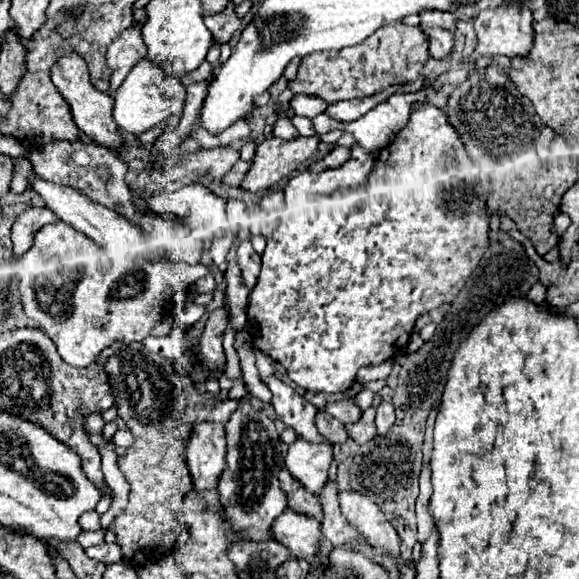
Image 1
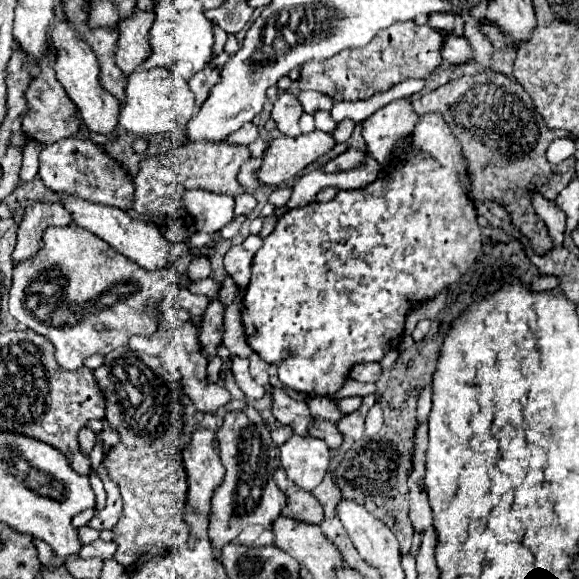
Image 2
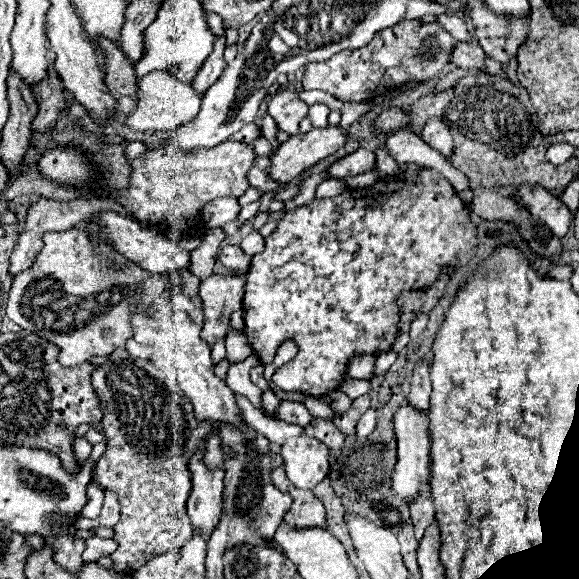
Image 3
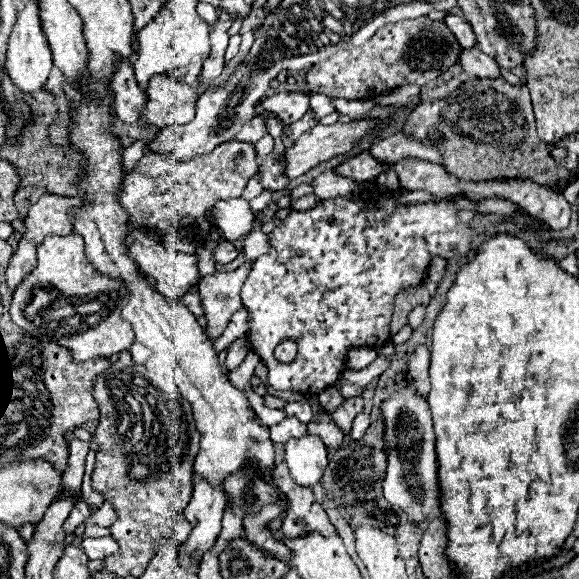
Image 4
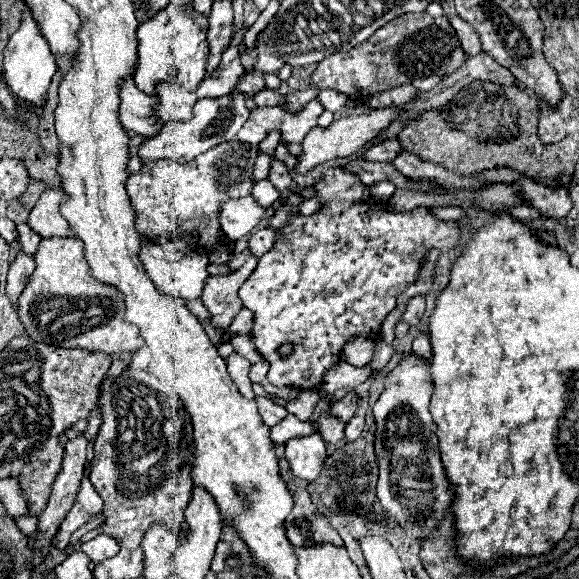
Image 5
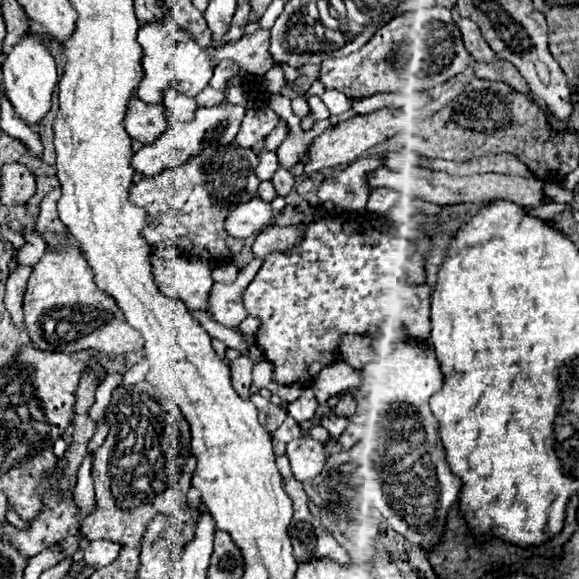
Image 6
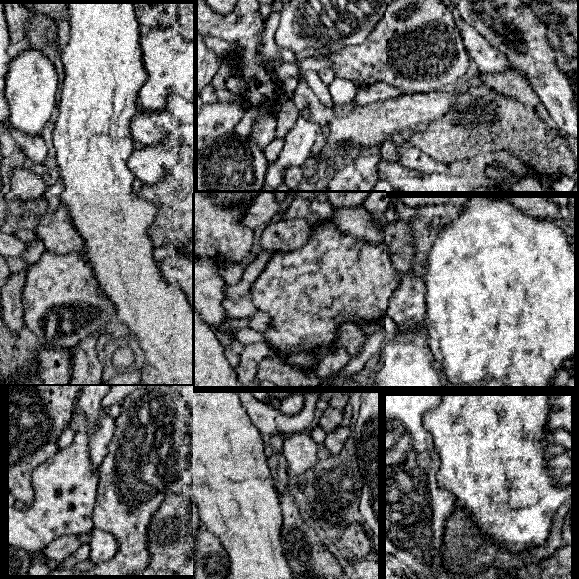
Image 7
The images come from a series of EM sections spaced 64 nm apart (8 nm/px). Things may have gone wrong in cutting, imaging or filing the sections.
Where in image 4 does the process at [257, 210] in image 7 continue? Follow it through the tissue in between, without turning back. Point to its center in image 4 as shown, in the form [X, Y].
[235, 217]

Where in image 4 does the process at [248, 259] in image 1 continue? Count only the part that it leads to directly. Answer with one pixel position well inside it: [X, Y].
[226, 253]

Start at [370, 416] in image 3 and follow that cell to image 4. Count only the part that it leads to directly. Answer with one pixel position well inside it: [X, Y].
[360, 426]

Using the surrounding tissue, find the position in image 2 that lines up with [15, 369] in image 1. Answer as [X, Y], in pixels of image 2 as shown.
[9, 370]

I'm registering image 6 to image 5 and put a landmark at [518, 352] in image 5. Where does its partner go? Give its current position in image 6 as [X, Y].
[518, 348]

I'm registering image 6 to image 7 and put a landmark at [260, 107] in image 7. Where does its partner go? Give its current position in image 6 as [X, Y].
[256, 115]

